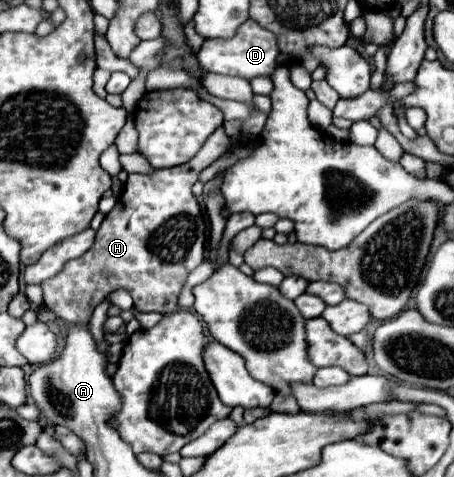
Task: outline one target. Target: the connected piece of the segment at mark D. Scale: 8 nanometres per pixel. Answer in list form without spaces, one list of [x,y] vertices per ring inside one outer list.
[[[247,20],[237,30],[237,36],[233,36],[233,40],[205,40],[197,52],[197,60],[207,72],[241,76],[245,80],[251,80],[255,76],[271,76],[275,68],[281,66],[277,62],[277,54],[279,54],[279,48],[277,48],[275,34],[261,28],[255,20]]]

